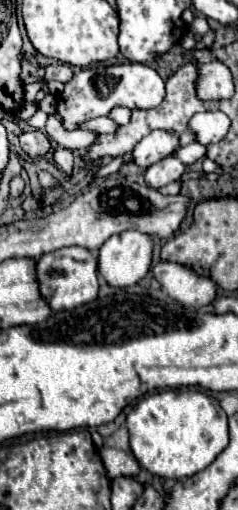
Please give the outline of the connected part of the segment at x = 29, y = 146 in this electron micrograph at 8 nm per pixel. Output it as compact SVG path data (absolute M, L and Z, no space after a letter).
M27 132L21 136L21 148L31 158L37 158L37 156L45 156L51 150L51 144L43 132Z

